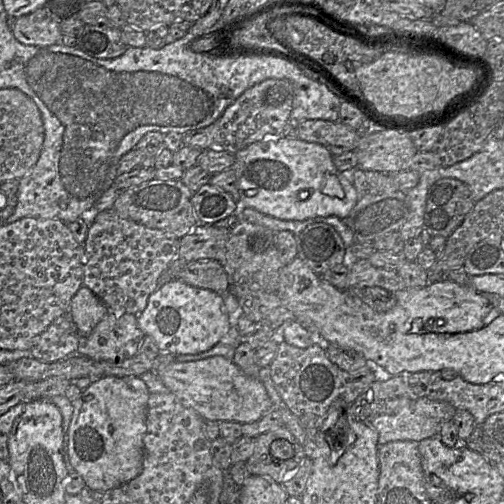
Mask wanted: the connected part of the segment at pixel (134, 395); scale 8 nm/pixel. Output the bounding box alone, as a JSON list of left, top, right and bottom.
[68,376,150,491]

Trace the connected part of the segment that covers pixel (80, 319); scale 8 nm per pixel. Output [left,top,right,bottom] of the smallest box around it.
[68,285,107,339]

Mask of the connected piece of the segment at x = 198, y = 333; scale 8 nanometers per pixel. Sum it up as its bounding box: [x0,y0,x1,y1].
[137,279,230,356]

